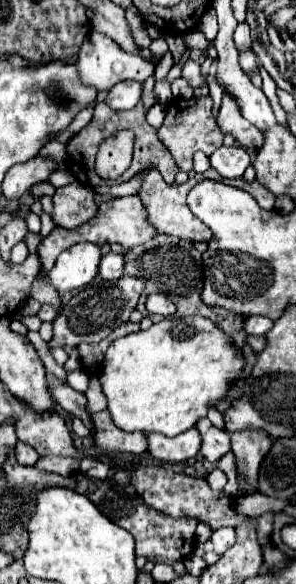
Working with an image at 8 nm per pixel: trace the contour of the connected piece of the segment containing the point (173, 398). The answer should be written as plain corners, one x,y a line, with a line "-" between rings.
193,315
181,319
163,319
159,323
153,323
149,329
141,329
137,333
115,339
107,349
99,381
103,385
103,393
107,395
109,413
117,427
127,433
159,431
167,437
175,437
195,427
201,417
207,417
209,407
227,397
229,389
239,379
243,367
243,353
239,347
233,345
233,339
211,319

